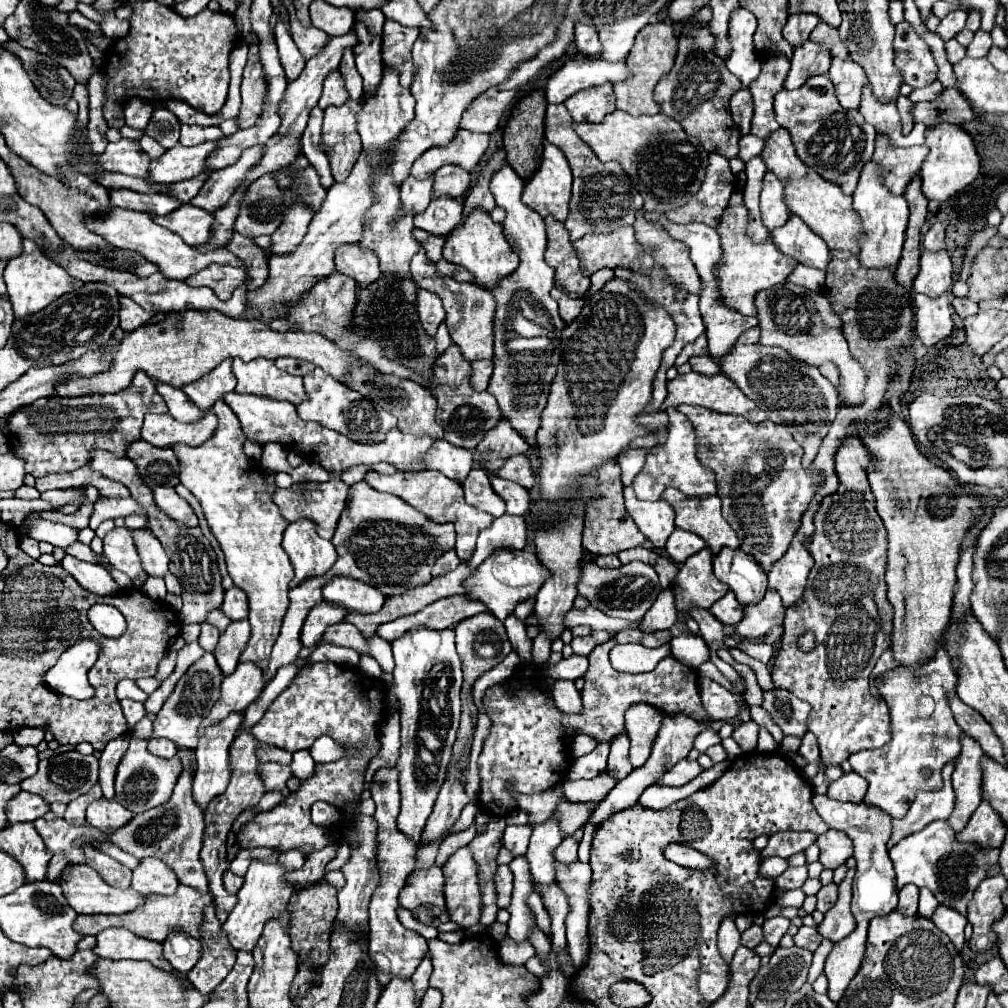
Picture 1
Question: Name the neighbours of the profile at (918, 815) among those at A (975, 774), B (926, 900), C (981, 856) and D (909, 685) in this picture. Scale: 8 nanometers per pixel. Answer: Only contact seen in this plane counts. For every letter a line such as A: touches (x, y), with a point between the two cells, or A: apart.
A: touches (953, 789)
B: apart
C: touches (917, 831)
D: touches (926, 789)

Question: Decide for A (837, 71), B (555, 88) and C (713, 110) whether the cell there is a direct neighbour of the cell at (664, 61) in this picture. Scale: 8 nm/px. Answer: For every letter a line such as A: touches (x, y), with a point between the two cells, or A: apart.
A: apart
B: touches (629, 76)
C: touches (665, 75)

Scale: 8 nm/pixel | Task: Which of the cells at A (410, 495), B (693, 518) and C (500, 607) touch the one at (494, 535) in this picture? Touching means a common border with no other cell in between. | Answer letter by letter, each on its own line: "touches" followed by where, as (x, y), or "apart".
A: touches (477, 538)
B: apart
C: touches (495, 551)

